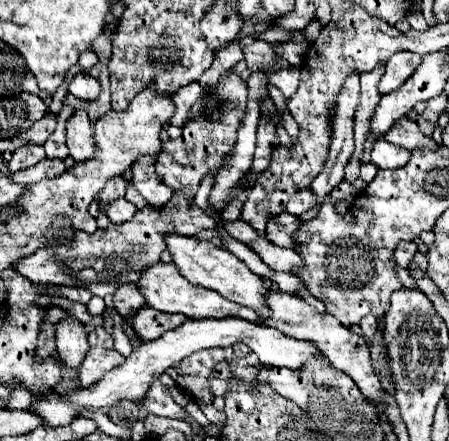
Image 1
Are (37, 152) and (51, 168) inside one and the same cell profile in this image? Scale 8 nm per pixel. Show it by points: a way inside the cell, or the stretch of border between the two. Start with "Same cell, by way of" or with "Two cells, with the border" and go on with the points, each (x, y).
Two cells, with the border (12, 175), (15, 172), (32, 168), (35, 164), (38, 164), (39, 162), (41, 162), (41, 160), (44, 160), (46, 157)

